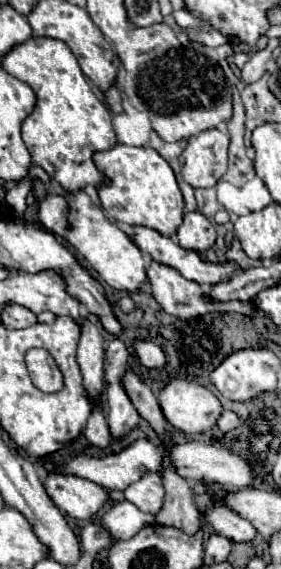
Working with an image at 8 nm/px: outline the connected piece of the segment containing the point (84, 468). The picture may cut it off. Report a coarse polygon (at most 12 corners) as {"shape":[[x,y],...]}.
{"shape":[[147,439],[103,457],[77,455],[61,467],[123,491],[147,471],[161,471],[163,447]]}

